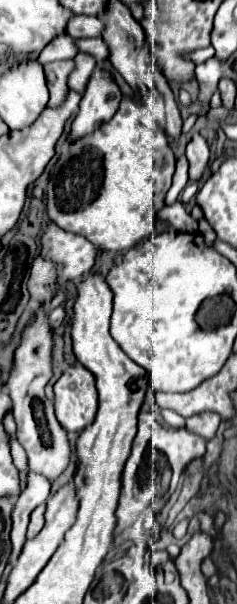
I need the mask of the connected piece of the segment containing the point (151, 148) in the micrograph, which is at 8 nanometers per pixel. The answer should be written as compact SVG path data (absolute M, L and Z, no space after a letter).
M140 92L124 96L118 112L106 124L100 124L88 136L64 142L60 158L46 188L46 214L60 228L84 236L98 254L128 250L142 242L156 228L156 214L164 208L164 196L172 184L176 158L168 146L164 132L156 130L156 120L148 114Z

